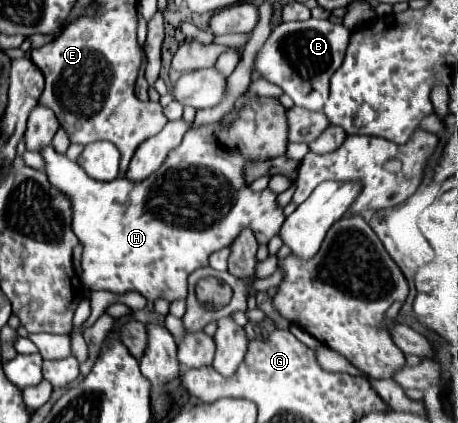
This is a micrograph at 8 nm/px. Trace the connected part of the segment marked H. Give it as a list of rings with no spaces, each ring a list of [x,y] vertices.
[[[249,98],[239,118],[231,126],[219,122],[189,130],[183,142],[169,154],[167,162],[151,174],[145,182],[133,184],[127,178],[117,178],[111,182],[97,182],[87,176],[87,172],[65,154],[49,146],[37,150],[45,160],[43,172],[47,174],[51,186],[71,200],[73,208],[73,232],[83,244],[83,272],[81,282],[89,290],[109,290],[113,294],[123,294],[135,290],[147,300],[165,298],[169,302],[187,296],[187,276],[207,266],[207,258],[225,246],[229,246],[239,232],[251,224],[259,244],[267,244],[285,222],[283,210],[277,206],[271,190],[251,192],[243,180],[243,166],[247,160],[275,158],[285,152],[287,146],[287,118],[285,108],[277,98]]]

